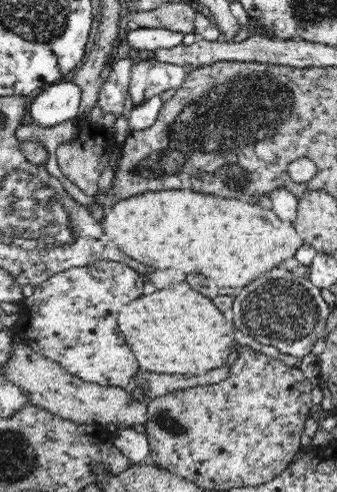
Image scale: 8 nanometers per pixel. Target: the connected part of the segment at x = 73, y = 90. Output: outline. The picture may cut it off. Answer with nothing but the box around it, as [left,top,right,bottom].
[28,82,81,127]

